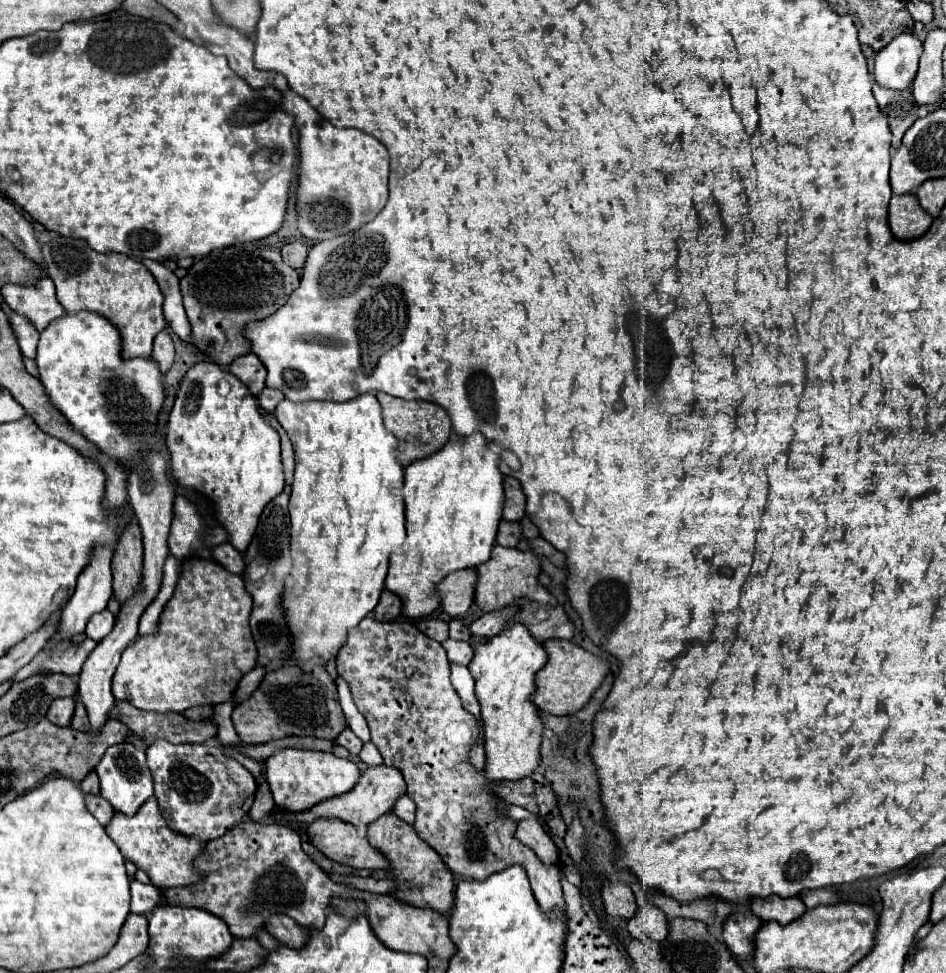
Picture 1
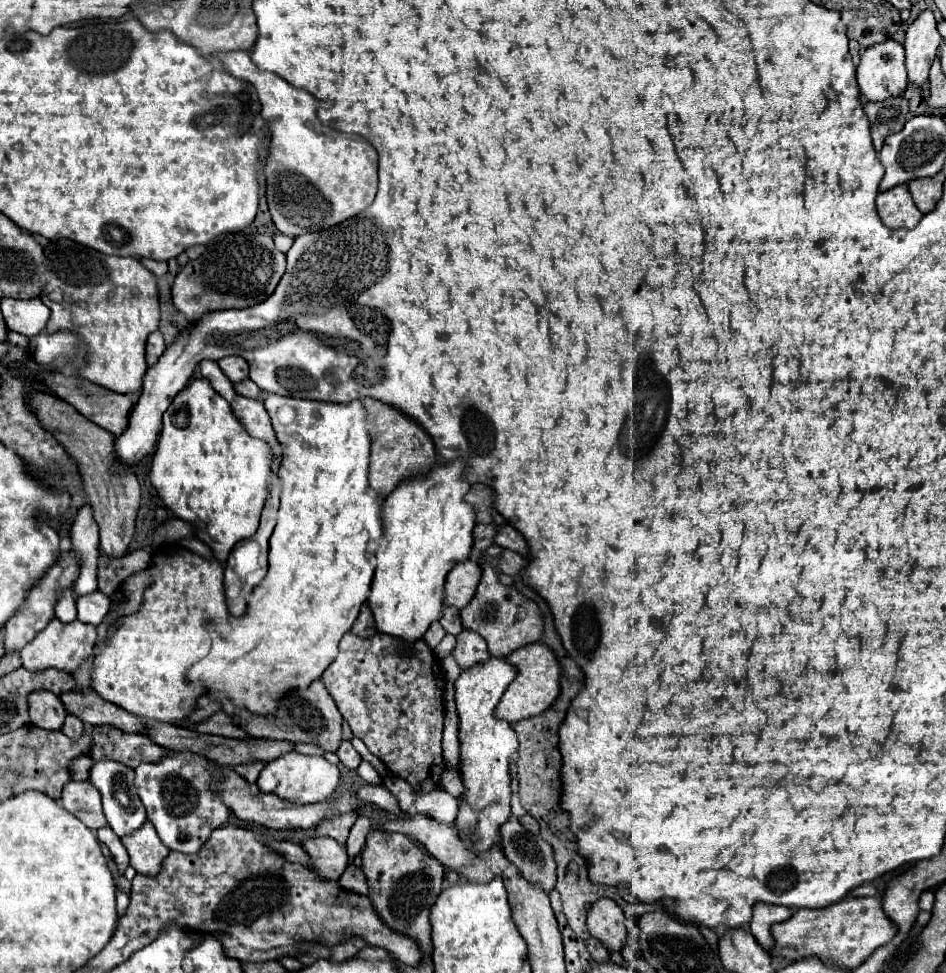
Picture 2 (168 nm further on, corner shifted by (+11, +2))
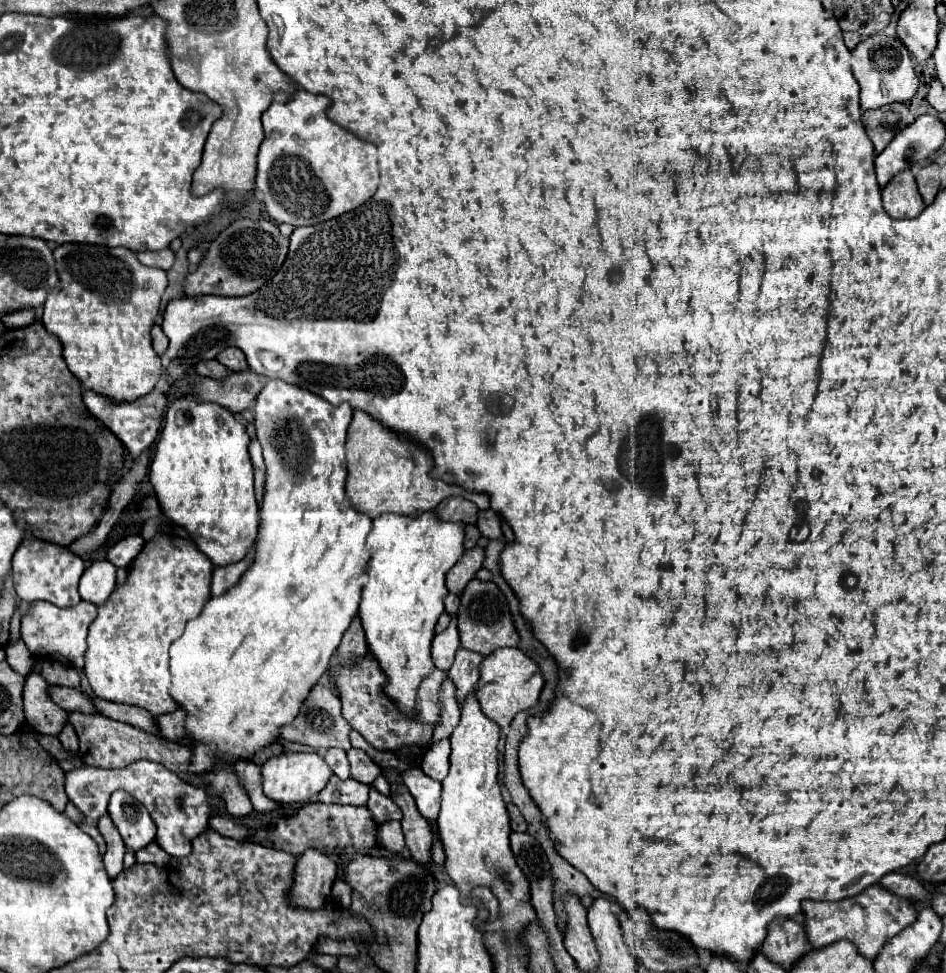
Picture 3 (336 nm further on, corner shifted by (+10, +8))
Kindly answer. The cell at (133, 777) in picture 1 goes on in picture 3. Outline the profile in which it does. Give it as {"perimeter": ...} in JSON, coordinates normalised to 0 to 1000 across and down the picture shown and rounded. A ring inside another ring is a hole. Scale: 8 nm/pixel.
{"perimeter":[[[123,812],[116,818],[114,837],[125,851],[135,874],[148,874],[165,861],[165,849],[156,832],[131,812]]]}

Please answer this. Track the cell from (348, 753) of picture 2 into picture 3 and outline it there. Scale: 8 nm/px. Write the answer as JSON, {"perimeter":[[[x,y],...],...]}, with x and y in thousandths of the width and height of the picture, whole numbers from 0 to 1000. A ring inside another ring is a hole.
{"perimeter":[[[370,769],[368,781],[370,781],[370,789],[372,789],[372,800],[378,804],[391,806],[402,795],[400,785],[395,785],[393,779],[381,769]]]}

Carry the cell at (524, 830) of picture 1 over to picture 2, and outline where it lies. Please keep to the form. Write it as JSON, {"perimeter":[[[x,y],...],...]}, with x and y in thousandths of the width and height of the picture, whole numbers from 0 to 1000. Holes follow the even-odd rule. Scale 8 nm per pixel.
{"perimeter":[[[540,839],[534,849],[530,849],[530,863],[536,884],[551,896],[551,900],[580,919],[589,900],[580,867],[572,859],[557,855],[547,839]]]}

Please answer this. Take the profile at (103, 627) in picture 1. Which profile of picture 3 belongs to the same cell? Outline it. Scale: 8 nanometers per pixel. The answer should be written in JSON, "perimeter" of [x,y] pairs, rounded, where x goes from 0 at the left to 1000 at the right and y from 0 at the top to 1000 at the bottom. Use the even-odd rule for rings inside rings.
{"perimeter":[[[114,576],[99,578],[85,594],[85,613],[89,619],[106,623],[123,604],[123,582]]]}

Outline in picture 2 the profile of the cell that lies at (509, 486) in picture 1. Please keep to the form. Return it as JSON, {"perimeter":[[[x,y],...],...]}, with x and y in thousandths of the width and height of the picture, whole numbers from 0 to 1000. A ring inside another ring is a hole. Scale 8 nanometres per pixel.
{"perimeter":[[[498,497],[498,504],[492,510],[492,516],[500,520],[502,534],[508,539],[519,539],[521,524],[521,504],[513,497]]]}

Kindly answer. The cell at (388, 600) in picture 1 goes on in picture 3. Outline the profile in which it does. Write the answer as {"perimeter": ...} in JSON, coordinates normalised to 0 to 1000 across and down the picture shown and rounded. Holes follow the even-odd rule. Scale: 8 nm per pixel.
{"perimeter":[[[376,633],[370,641],[370,645],[364,650],[364,656],[357,664],[357,674],[351,678],[353,680],[362,680],[362,676],[374,676],[374,672],[385,672],[389,668],[387,662],[387,652],[381,639],[381,633]]]}

